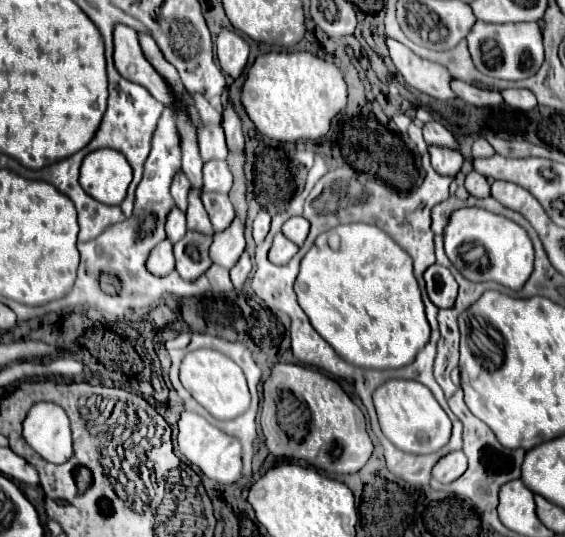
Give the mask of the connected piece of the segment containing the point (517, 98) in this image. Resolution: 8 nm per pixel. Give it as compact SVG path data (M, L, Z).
M504 89L502 97L510 107L520 111L530 111L536 107L536 97L528 89Z

